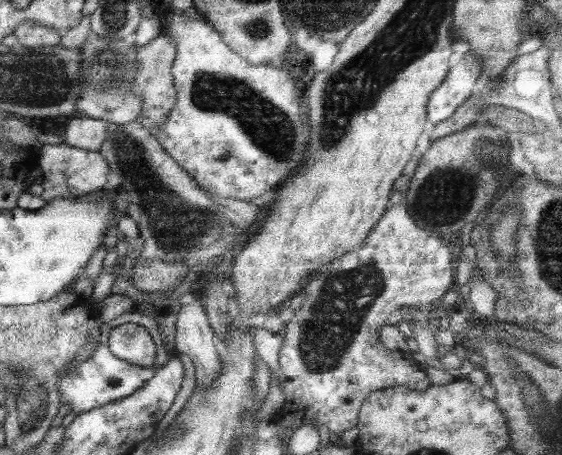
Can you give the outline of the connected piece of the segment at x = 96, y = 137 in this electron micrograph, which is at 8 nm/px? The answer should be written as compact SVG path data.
M69 116L62 137L65 144L78 150L98 152L105 140L107 123L87 117Z

